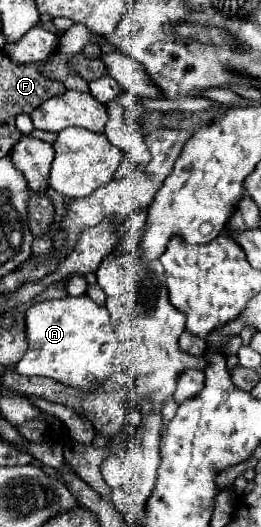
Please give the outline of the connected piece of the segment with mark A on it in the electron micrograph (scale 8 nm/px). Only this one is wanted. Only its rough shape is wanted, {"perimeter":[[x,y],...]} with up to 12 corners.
{"perimeter":[[85,294],[25,312],[19,374],[93,388],[119,340]]}

